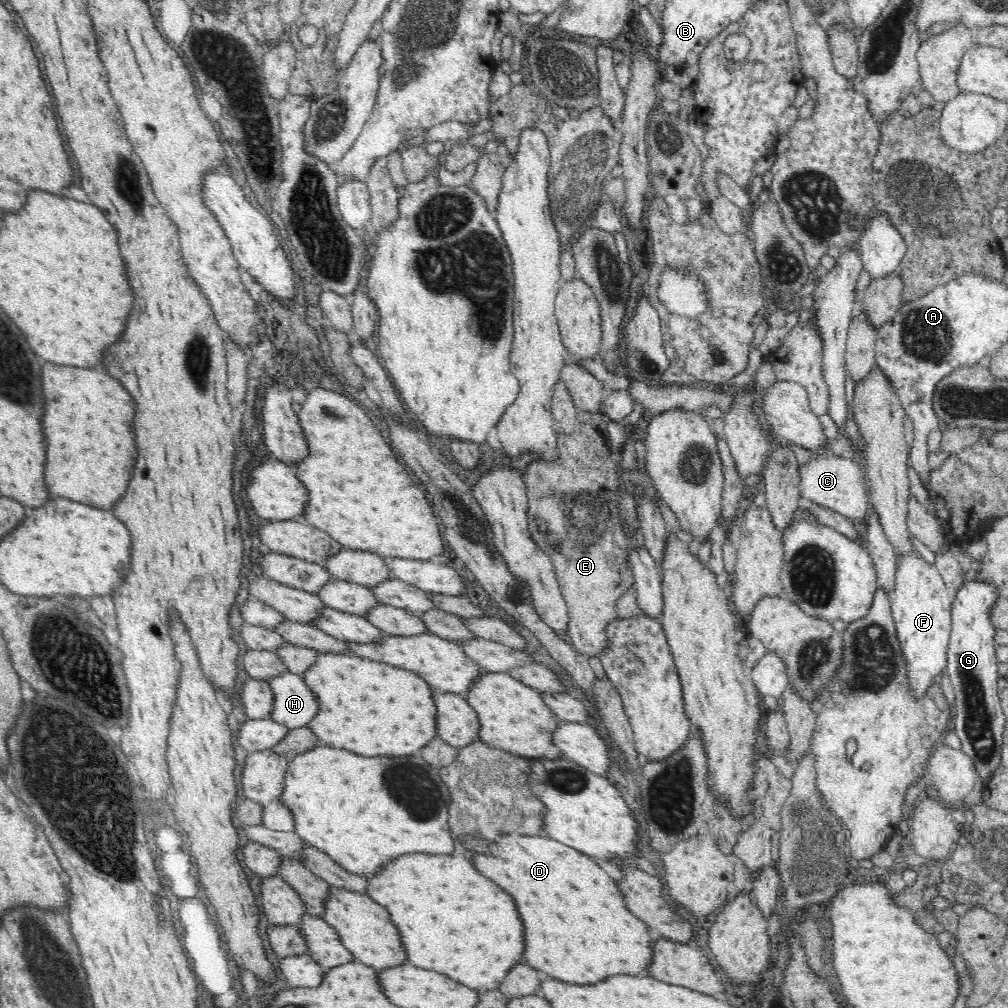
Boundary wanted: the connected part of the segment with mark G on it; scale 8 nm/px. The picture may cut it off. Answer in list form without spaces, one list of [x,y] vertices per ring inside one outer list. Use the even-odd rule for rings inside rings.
[[[978,573],[974,580],[959,582],[954,586],[958,590],[953,593],[945,671],[955,695],[956,715],[952,719],[951,728],[961,740],[961,749],[973,760],[980,780],[986,782],[1000,766],[1005,714],[1002,712],[997,687],[1001,676],[998,675],[996,665],[996,628],[993,627],[989,613],[997,599],[997,590],[993,584],[980,581]]]

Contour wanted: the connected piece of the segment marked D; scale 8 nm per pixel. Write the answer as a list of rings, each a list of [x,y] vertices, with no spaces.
[[[503,834],[488,852],[472,852],[474,868],[514,898],[528,940],[524,956],[530,966],[542,976],[570,984],[594,984],[614,974],[646,974],[652,962],[653,932],[630,913],[612,876],[587,854],[548,836]]]

